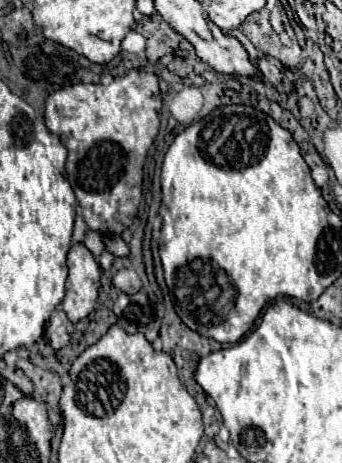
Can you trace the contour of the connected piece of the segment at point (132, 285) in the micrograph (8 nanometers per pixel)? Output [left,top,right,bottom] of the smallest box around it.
[112,267,142,295]

